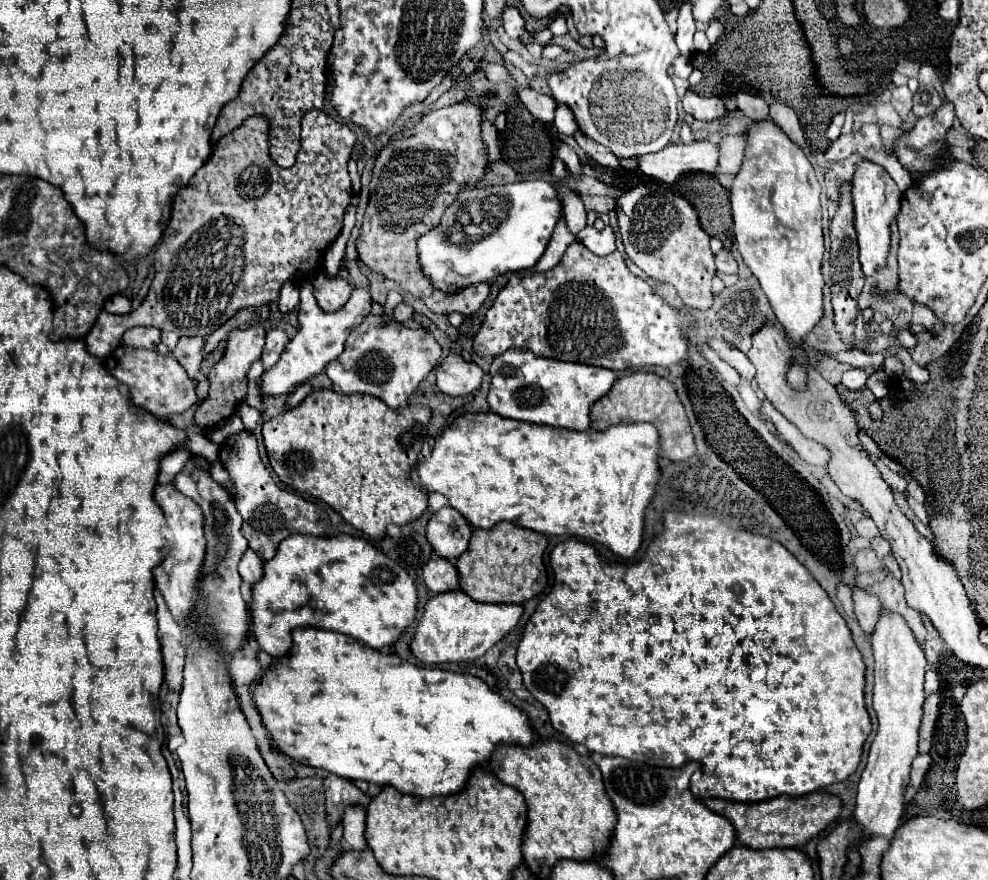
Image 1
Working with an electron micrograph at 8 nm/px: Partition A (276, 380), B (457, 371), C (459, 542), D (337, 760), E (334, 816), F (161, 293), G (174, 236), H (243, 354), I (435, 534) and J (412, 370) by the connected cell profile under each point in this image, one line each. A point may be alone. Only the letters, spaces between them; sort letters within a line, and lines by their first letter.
A
B
C I
D
E
F G
H
J

